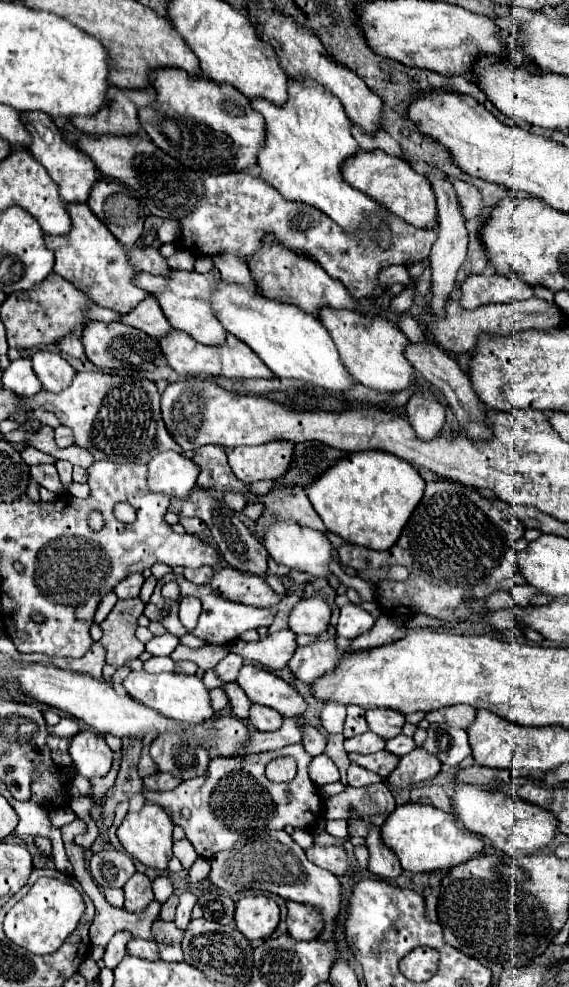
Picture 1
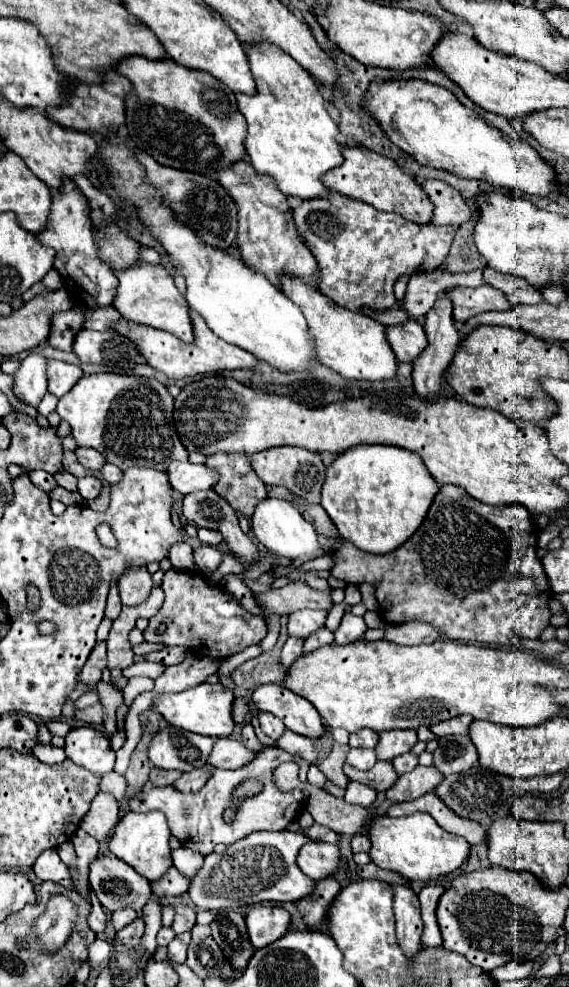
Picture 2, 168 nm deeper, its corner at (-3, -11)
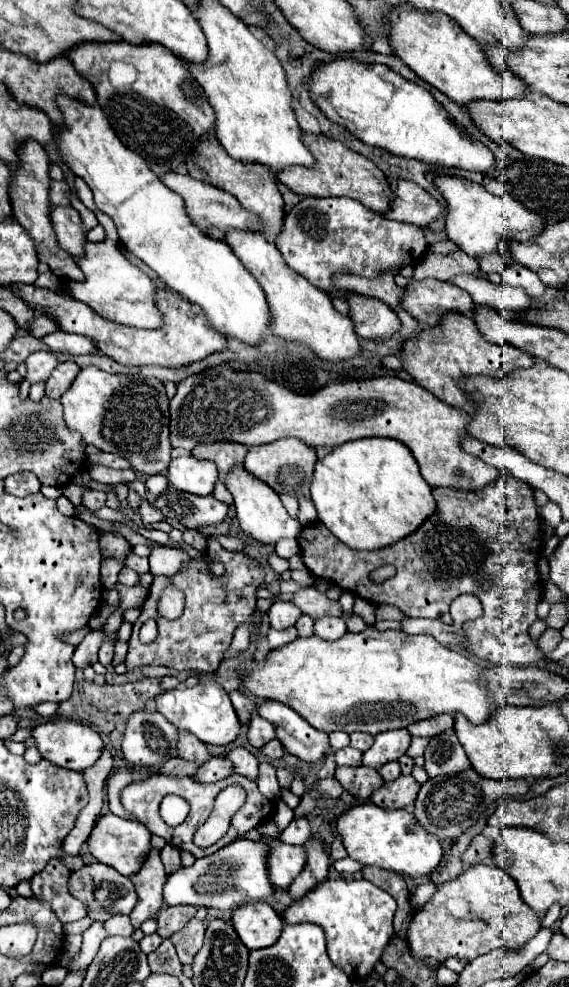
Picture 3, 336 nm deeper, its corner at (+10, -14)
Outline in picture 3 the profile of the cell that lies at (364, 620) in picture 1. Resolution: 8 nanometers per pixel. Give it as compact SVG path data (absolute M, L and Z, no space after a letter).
M324 616L314 622L314 634L324 640L342 638L348 632L346 620L342 616Z

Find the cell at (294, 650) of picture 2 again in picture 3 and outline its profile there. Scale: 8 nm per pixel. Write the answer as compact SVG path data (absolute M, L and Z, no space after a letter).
M270 628L270 630L268 630L268 644L270 644L272 650L276 650L276 648L292 642L296 636L298 636L298 634L296 634L294 628L292 628L292 630L272 630L272 628Z

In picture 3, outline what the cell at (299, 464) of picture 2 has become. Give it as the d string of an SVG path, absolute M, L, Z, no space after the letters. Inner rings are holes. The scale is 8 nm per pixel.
M282 438L280 442L272 442L272 444L264 444L264 446L254 446L248 450L246 460L244 460L244 468L260 478L262 482L266 482L274 492L278 494L290 494L290 496L304 496L308 498L310 492L310 482L312 482L312 474L314 474L314 464L316 464L316 452L310 446L304 446L304 442L296 442L296 438ZM282 470L284 470L284 482L282 482Z

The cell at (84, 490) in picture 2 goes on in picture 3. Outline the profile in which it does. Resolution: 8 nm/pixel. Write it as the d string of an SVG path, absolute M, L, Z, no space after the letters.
M86 488L84 494L82 494L82 504L90 510L100 510L106 502L106 492L96 492L96 490L90 490Z

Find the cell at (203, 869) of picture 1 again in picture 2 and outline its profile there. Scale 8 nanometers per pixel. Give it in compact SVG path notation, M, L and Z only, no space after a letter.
M151 811L151 813L125 813L117 827L113 829L113 837L109 837L109 851L137 869L139 875L143 875L149 881L161 879L167 869L173 865L171 863L171 849L169 849L169 837L171 831L167 827L165 815L161 811Z

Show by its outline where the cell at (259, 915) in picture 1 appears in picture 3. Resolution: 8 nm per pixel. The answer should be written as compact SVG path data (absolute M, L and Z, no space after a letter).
M248 902L234 910L232 926L248 950L258 950L276 942L284 920L266 902Z

